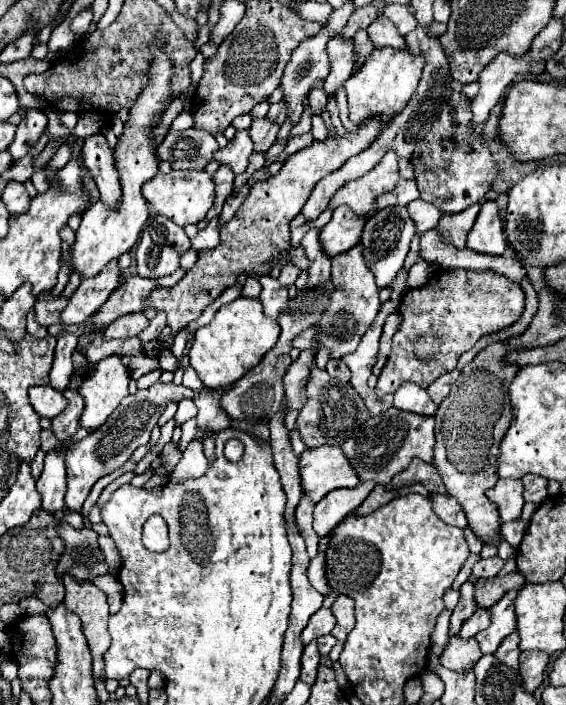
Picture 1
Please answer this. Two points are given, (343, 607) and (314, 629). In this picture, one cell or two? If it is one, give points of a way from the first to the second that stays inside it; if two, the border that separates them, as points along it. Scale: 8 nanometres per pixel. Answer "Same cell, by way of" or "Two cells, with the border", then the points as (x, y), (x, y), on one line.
Two cells, with the border (331, 608), (335, 616), (335, 626), (331, 633)

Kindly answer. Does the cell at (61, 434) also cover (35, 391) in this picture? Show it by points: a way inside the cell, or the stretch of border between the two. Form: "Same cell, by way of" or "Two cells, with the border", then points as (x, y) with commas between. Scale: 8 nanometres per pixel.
Two cells, with the border (51, 419), (54, 419), (56, 418), (56, 416), (59, 416), (68, 407), (68, 401), (66, 400), (64, 393)

